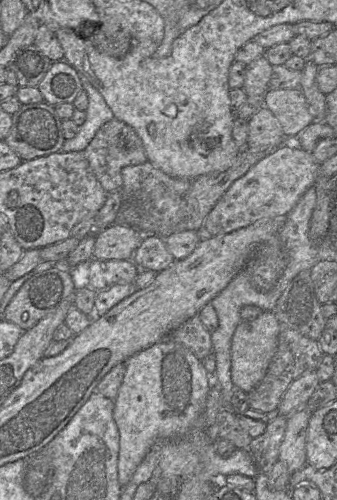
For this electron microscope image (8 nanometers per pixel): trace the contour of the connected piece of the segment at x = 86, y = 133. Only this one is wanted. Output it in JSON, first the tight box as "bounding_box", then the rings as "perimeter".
{"bounding_box":[61,74,114,152],"perimeter":[[[79,74],[83,90],[88,96],[88,107],[85,110],[86,119],[78,127],[76,136],[64,141],[61,152],[83,151],[98,129],[106,122],[114,118],[112,110],[106,104],[100,92],[87,80],[83,74]]]}

